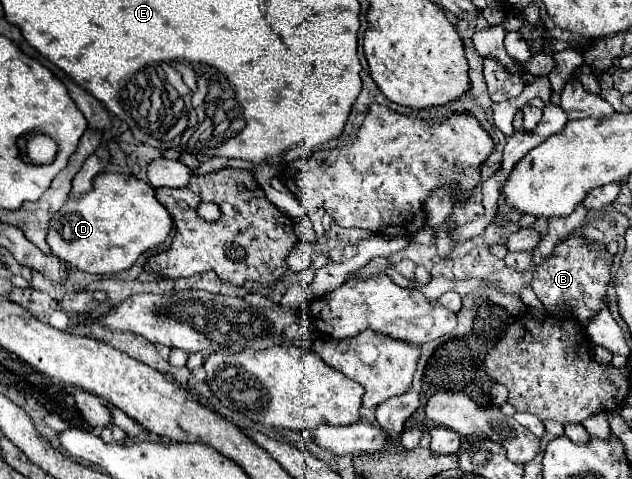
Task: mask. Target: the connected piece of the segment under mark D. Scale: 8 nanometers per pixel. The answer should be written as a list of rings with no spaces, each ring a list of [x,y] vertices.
[[[101,172],[93,178],[93,188],[87,194],[83,194],[79,200],[67,200],[61,206],[61,210],[53,216],[47,234],[47,244],[51,252],[55,252],[55,256],[59,256],[63,262],[83,272],[101,276],[101,274],[115,274],[131,268],[145,250],[163,244],[171,234],[171,228],[173,228],[173,220],[169,212],[157,202],[155,190],[147,182],[135,178],[133,174]]]

